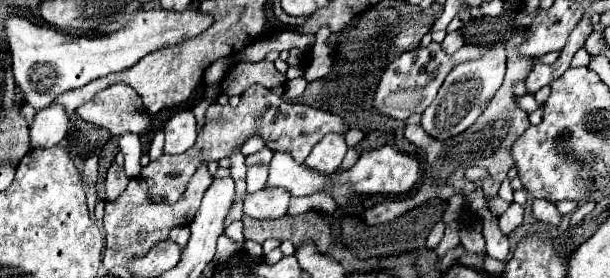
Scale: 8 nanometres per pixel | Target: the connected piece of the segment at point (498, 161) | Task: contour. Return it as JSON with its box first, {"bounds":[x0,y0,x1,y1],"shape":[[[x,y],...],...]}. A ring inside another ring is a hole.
{"bounds":[365,31,533,225],"shape":[[[527,31],[515,35],[515,37],[511,37],[511,41],[507,41],[507,45],[509,45],[509,57],[507,57],[507,75],[505,75],[505,81],[503,81],[501,89],[495,93],[495,97],[489,101],[489,105],[485,107],[485,111],[479,115],[479,119],[467,131],[463,131],[463,135],[459,135],[459,137],[449,139],[447,143],[443,143],[443,141],[429,139],[429,135],[419,125],[407,125],[405,127],[403,137],[409,143],[413,143],[415,147],[423,149],[425,155],[427,155],[425,157],[425,167],[423,167],[423,179],[421,179],[421,183],[419,183],[419,187],[417,187],[417,191],[413,195],[403,197],[403,199],[389,199],[389,201],[383,201],[383,203],[367,209],[365,211],[365,223],[367,225],[391,223],[397,217],[401,217],[407,211],[411,211],[413,207],[427,203],[429,199],[443,199],[443,201],[447,201],[447,199],[451,199],[457,193],[463,193],[463,197],[467,199],[475,189],[483,189],[485,205],[489,207],[489,203],[497,197],[499,185],[507,177],[507,171],[513,167],[511,155],[509,155],[511,143],[515,143],[515,139],[521,137],[523,131],[531,125],[529,119],[527,119],[527,113],[521,111],[515,105],[515,101],[513,101],[515,95],[511,91],[513,83],[515,81],[523,81],[529,75],[531,67],[533,67],[533,59],[531,57],[519,57],[519,53],[515,51],[515,45],[519,45],[525,37],[527,37]],[[471,165],[485,167],[491,173],[491,179],[487,179],[483,183],[469,183],[463,173]]]}

